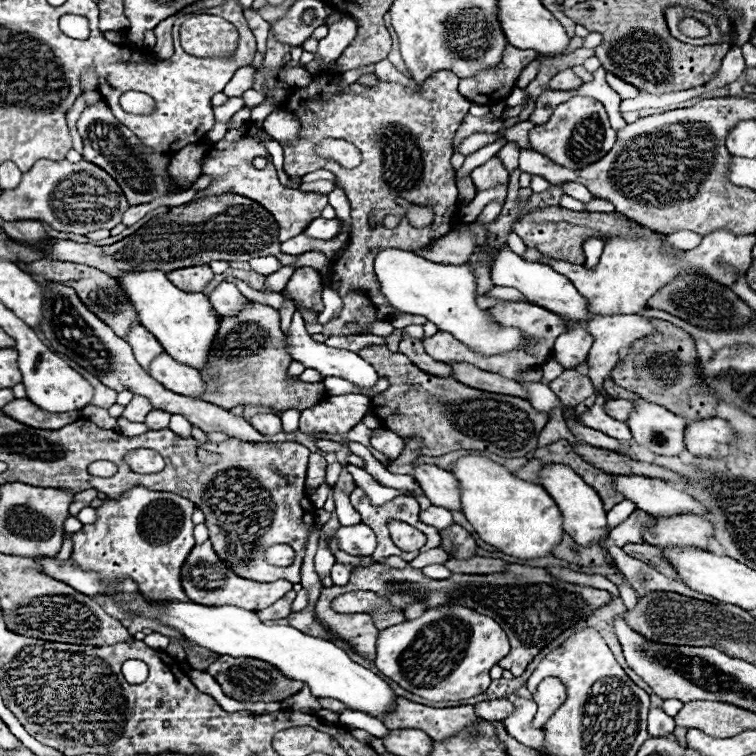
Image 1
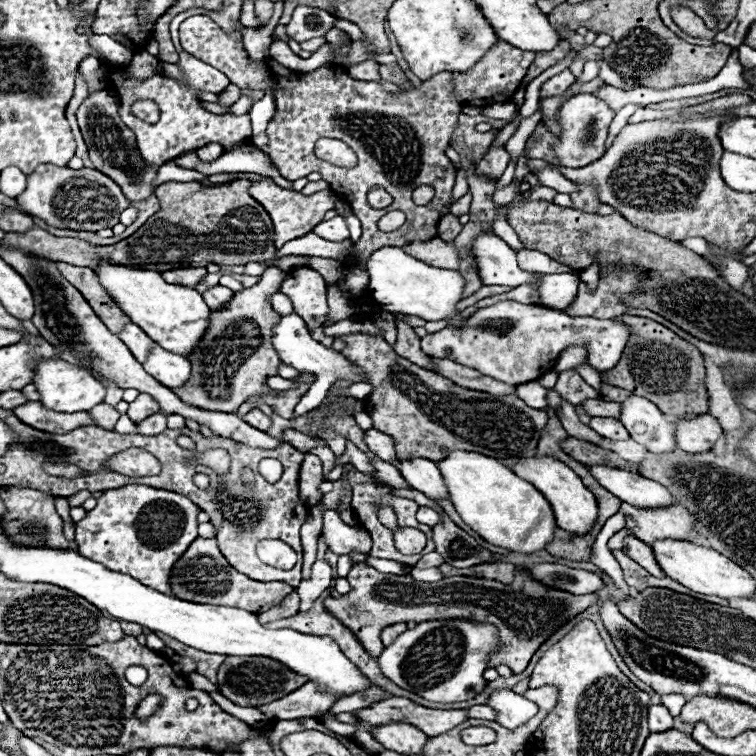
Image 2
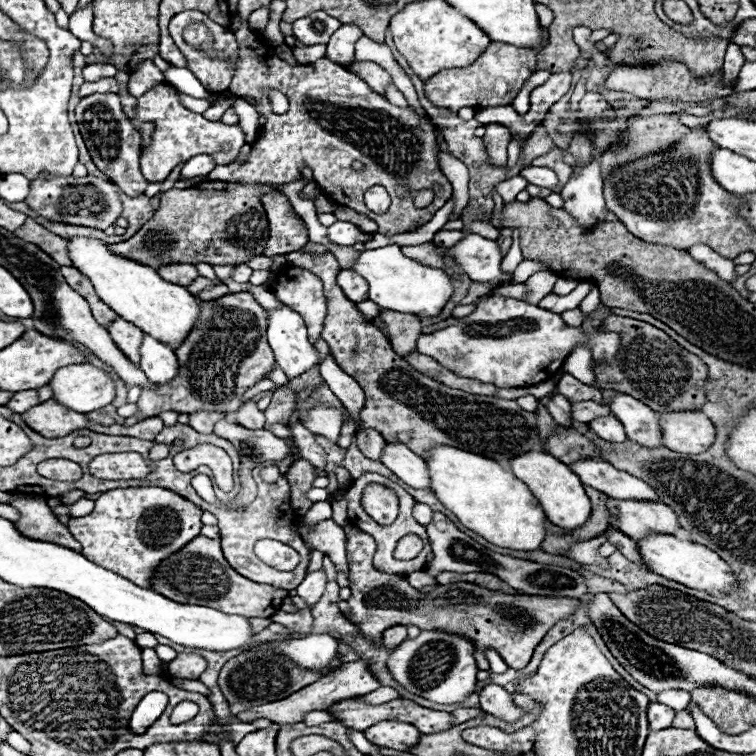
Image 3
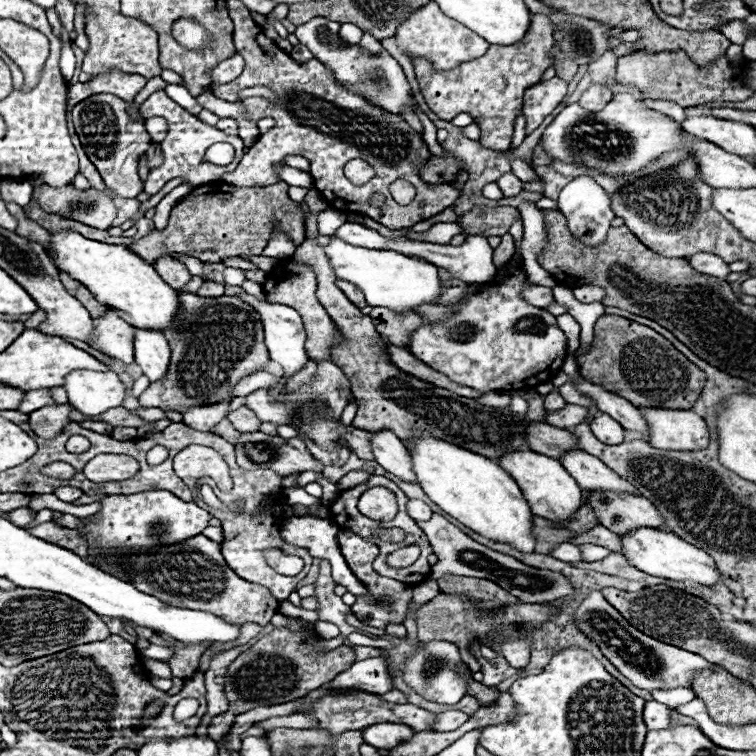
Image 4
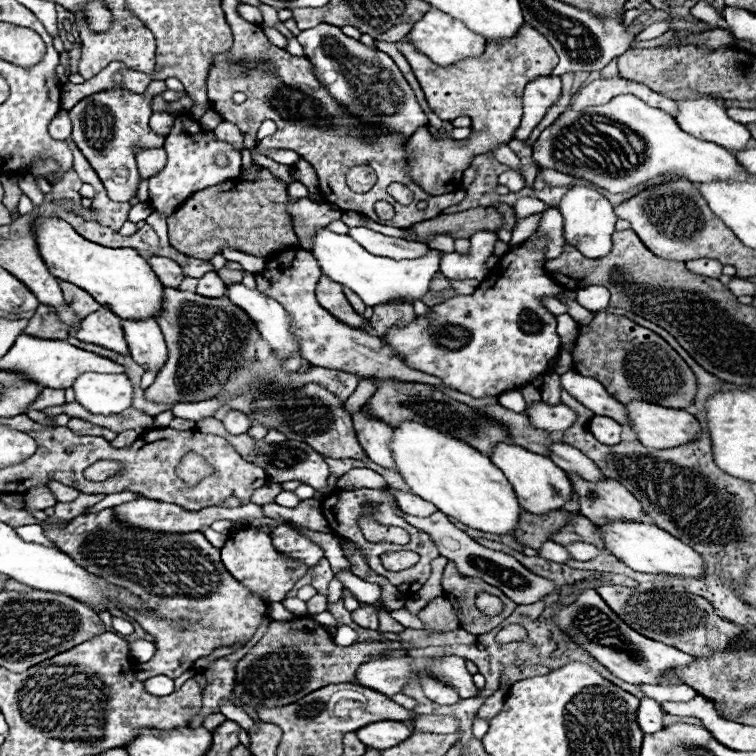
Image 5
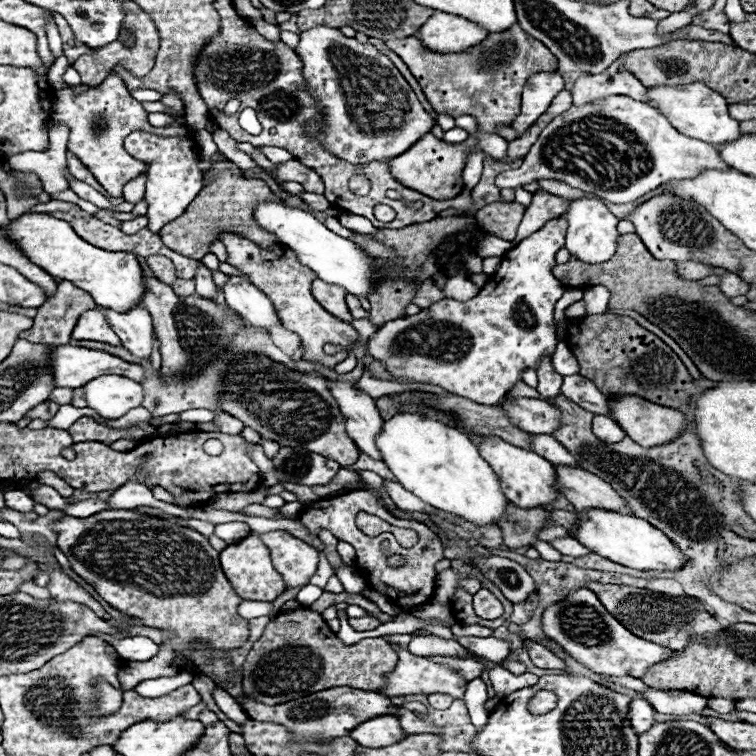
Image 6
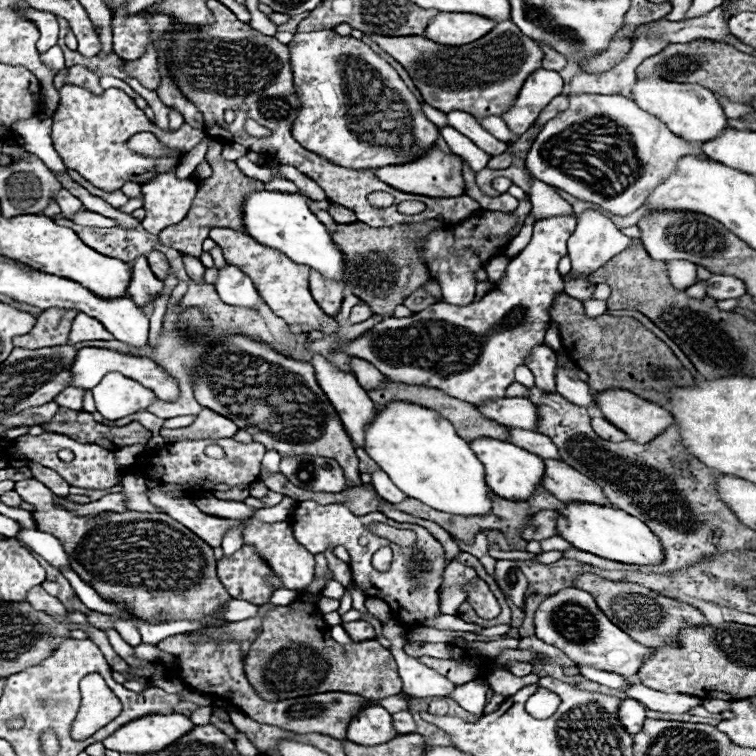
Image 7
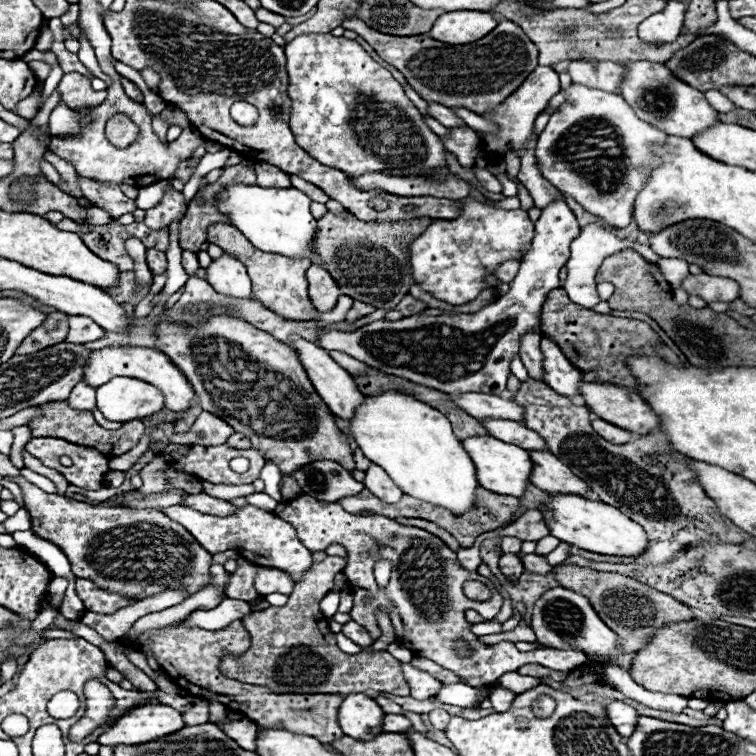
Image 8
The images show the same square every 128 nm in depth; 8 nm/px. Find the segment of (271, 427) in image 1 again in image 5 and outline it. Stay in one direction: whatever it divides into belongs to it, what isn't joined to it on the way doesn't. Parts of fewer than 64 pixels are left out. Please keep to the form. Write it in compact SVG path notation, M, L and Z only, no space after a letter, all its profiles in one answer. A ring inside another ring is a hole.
M232 410L232 412L228 412L228 414L226 414L226 418L222 420L222 424L224 424L224 428L226 428L230 434L238 436L238 434L246 434L246 432L250 430L252 420L250 420L244 412Z

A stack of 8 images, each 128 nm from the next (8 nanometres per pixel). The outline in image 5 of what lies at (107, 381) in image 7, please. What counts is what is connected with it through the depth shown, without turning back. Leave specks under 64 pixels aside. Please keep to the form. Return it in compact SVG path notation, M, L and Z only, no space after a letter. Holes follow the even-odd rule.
M84 374L74 382L76 400L92 414L112 416L132 406L134 388L126 374Z

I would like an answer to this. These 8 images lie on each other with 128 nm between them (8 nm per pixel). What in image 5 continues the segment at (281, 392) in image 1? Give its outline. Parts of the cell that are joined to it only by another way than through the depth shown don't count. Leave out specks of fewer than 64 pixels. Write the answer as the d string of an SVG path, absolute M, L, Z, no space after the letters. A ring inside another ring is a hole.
M164 288L162 310L156 316L160 330L168 346L168 360L160 368L154 384L146 390L146 398L162 404L174 402L202 402L216 396L222 390L222 384L228 380L230 372L244 364L244 360L254 358L254 344L260 338L256 326L248 314L236 308L228 298L204 298L192 292L180 292L174 288ZM128 430L117 434L116 438L110 443L115 448L123 448L130 446L136 439L139 438L139 434L133 430Z

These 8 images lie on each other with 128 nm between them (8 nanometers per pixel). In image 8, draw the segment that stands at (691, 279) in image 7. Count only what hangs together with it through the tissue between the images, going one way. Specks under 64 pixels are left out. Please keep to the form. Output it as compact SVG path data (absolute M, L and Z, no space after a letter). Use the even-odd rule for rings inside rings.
M660 258L660 260L658 260L658 266L662 268L662 274L664 274L664 278L668 280L668 284L670 284L672 288L678 288L680 282L690 274L686 260Z

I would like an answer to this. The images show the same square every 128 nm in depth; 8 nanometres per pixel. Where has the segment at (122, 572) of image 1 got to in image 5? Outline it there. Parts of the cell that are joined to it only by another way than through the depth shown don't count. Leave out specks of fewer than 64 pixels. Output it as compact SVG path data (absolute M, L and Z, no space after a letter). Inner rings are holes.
M138 498L126 504L120 504L114 508L116 510L116 518L124 524L132 524L134 528L142 528L142 530L152 530L152 532L200 532L204 526L210 526L214 520L236 520L236 522L246 522L246 520L254 520L254 518L262 518L262 508L258 504L244 504L238 508L220 508L220 506L210 506L210 508L202 508L198 512L190 512L184 510L182 506L176 504L168 504L168 502L160 502L160 500L148 500L148 498Z

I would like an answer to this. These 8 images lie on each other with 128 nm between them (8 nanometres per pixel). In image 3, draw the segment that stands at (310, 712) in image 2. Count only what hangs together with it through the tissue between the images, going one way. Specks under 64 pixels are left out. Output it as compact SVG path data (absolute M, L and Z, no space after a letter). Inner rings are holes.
M356 660L356 662L346 662L340 668L336 668L334 672L322 676L318 682L310 684L308 688L302 688L300 692L294 692L292 696L278 700L278 702L268 702L264 706L254 706L248 708L244 712L238 714L240 722L254 722L258 718L268 718L276 724L288 724L288 722L302 722L304 714L312 712L312 710L324 710L330 708L336 700L348 700L348 698L356 698L356 696L364 696L370 694L374 690L380 688L380 682L376 680L376 676L370 672L368 664L364 660Z

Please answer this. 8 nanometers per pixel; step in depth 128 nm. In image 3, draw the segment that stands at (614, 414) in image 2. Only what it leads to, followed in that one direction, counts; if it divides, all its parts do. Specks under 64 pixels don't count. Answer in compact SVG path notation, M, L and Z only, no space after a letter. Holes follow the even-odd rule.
M576 402L572 404L572 412L570 412L574 422L590 422L594 418L608 416L608 414L610 414L610 408L596 402Z

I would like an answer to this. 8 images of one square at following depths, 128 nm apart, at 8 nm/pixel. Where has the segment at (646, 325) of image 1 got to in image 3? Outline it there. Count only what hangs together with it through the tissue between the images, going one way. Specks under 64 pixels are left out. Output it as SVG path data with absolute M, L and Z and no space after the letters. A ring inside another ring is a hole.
M482 296L472 314L464 316L456 326L422 334L416 348L460 378L480 380L482 384L494 384L498 388L524 388L550 380L576 344L586 344L594 360L608 362L618 352L620 336L594 328L592 338L586 338L582 328L568 328L560 314L508 296ZM502 322L504 330L500 330Z

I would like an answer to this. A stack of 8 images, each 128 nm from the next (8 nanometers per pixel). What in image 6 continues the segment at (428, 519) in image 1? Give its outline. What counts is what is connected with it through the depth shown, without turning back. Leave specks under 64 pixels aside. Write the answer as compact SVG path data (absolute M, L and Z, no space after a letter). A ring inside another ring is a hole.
M384 480L384 488L386 492L390 494L390 498L394 500L394 504L402 510L410 510L410 512L426 512L430 514L434 508L424 504L420 498L416 498L412 492L404 490L398 482L392 482L392 480Z

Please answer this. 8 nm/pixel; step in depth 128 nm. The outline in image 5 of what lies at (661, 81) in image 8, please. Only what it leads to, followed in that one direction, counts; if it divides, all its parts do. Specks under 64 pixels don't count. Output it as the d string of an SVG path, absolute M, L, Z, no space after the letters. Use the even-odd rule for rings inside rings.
M692 94L686 100L676 100L676 104L678 114L674 118L684 132L728 150L742 150L748 144L750 132L726 116L722 98Z

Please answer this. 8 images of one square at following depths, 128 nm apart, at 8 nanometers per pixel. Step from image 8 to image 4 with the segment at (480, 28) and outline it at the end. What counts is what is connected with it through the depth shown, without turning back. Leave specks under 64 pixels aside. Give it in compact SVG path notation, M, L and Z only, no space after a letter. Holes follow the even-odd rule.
M436 2L426 4L424 8L418 8L396 32L396 42L400 50L408 56L424 56L428 58L436 70L452 70L460 66L462 62L468 62L472 58L480 58L488 50L488 42L480 38L476 32L468 30L464 24L448 18L440 12Z

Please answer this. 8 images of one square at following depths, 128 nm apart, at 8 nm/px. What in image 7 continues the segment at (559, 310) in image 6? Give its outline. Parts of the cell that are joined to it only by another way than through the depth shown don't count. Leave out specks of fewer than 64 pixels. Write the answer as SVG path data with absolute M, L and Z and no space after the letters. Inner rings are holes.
M552 324L552 328L548 328L548 332L546 332L546 338L544 338L544 344L546 344L548 348L552 348L556 354L560 354L560 352L562 352L560 334L558 334L558 328L556 328L556 324Z

